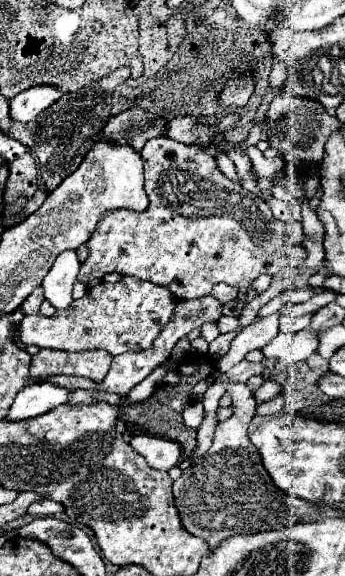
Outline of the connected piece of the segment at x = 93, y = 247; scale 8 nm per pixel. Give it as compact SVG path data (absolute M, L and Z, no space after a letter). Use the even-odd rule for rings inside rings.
M160 136L152 138L142 148L140 154L144 160L144 178L146 178L144 188L150 204L144 212L108 210L106 214L100 216L96 230L86 242L88 258L82 262L78 274L78 280L84 282L86 286L96 286L108 272L118 272L168 286L176 298L188 300L206 296L210 294L214 284L224 282L240 290L238 292L240 300L250 302L256 296L250 284L260 274L280 272L286 266L298 266L302 264L302 260L306 260L308 250L302 244L294 246L284 244L286 236L284 222L272 216L266 202L244 190L238 182L232 182L228 176L224 176L218 170L216 160L208 156L202 148L186 146L172 138Z

